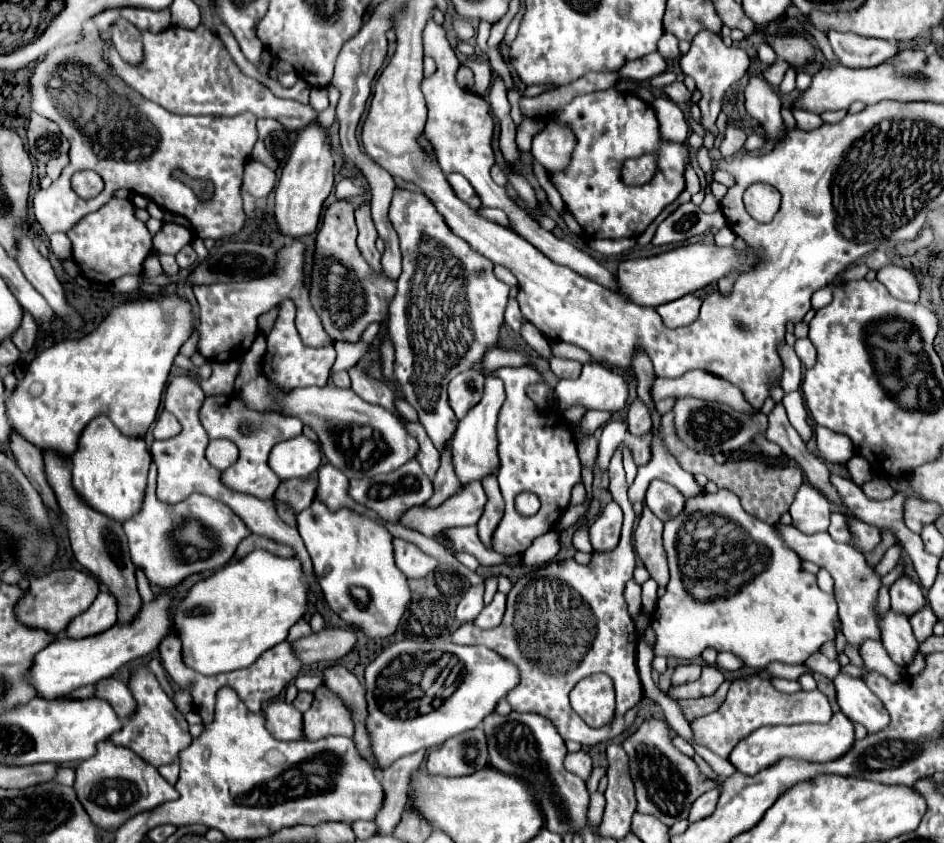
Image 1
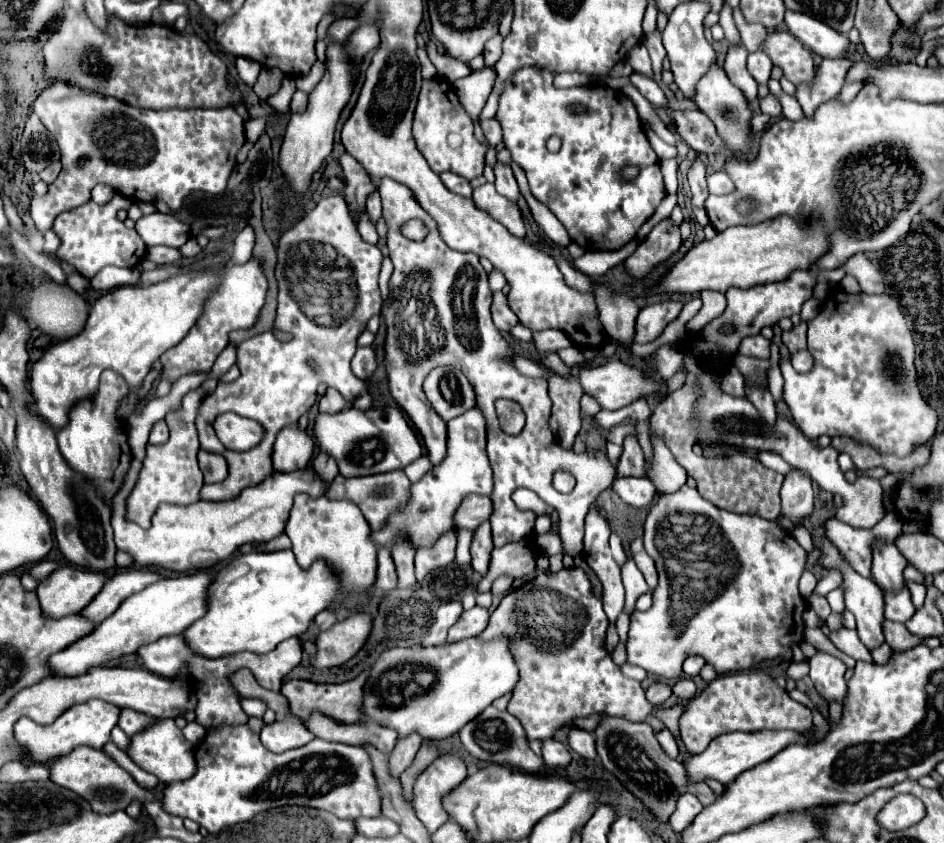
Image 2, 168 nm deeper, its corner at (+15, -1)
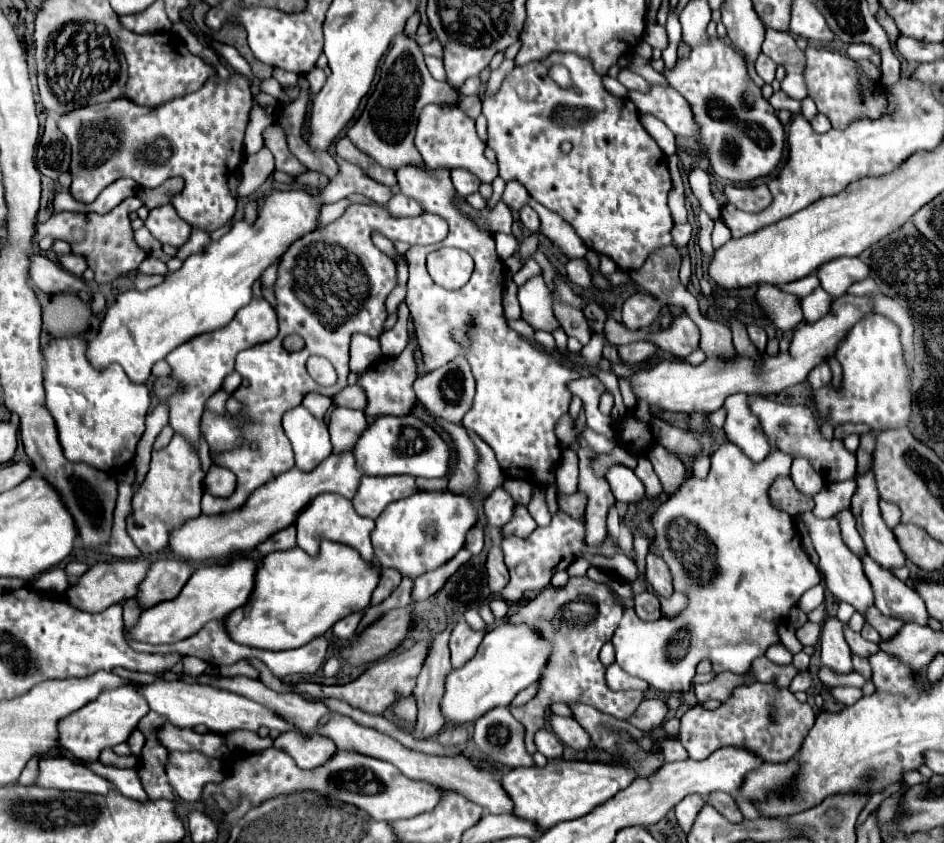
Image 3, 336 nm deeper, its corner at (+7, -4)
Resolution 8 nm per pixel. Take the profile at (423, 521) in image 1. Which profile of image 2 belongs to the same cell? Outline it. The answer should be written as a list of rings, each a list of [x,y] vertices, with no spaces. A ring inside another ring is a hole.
[[[466,496],[464,504],[456,510],[456,528],[468,528],[474,530],[480,522],[488,520],[492,514],[492,502],[488,496]]]

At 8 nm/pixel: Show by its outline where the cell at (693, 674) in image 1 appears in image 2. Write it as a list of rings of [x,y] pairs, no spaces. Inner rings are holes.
[[[654,682],[648,690],[646,690],[646,700],[652,704],[652,706],[660,706],[664,704],[672,694],[672,688],[668,684],[662,684],[662,682]]]

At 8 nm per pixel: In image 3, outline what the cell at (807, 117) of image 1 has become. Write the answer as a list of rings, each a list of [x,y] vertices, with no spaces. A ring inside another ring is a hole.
[[[774,91],[774,95],[768,99],[770,105],[780,111],[780,109],[788,109],[792,113],[800,113],[800,101],[794,101],[792,97],[788,97],[784,91]]]

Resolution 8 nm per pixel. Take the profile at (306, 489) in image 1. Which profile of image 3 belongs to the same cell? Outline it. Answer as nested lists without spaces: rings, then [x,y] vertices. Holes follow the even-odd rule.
[[[344,451],[344,455],[330,455],[324,459],[314,471],[300,471],[290,469],[288,473],[282,473],[276,477],[276,481],[266,483],[260,487],[248,503],[232,513],[222,515],[200,515],[196,519],[188,519],[182,527],[174,529],[170,533],[170,549],[188,559],[188,561],[202,561],[202,559],[222,559],[230,557],[236,551],[250,551],[262,541],[266,541],[272,533],[280,531],[282,527],[288,527],[288,523],[294,523],[298,513],[316,497],[322,493],[338,493],[346,499],[352,499],[356,495],[356,487],[360,485],[364,471],[356,467],[356,461],[352,459],[352,451]]]

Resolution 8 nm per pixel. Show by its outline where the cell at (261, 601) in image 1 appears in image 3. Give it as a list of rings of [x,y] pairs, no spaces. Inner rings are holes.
[[[322,541],[316,557],[308,555],[300,547],[294,547],[290,551],[270,553],[262,561],[256,573],[256,587],[250,595],[250,601],[226,617],[226,629],[236,643],[242,643],[248,647],[258,647],[258,649],[268,649],[268,651],[284,651],[284,649],[302,647],[314,637],[324,635],[336,621],[344,619],[346,615],[354,611],[362,611],[370,603],[370,595],[376,589],[380,575],[382,575],[382,565],[376,559],[366,561],[360,557],[356,549],[344,543]]]

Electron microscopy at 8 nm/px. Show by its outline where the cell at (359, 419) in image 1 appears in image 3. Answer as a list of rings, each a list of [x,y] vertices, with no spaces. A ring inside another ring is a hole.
[[[408,415],[408,417],[378,417],[358,439],[356,447],[354,447],[354,457],[358,467],[362,467],[366,471],[366,475],[378,475],[378,473],[368,473],[368,471],[384,471],[384,475],[412,475],[412,477],[446,477],[450,471],[450,457],[452,457],[452,449],[450,445],[430,427],[426,425],[422,419]]]

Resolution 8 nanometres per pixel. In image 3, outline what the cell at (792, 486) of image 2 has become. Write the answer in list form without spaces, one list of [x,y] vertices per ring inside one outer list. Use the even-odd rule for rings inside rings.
[[[796,457],[792,461],[790,477],[792,477],[794,485],[798,487],[798,491],[802,491],[806,495],[816,495],[824,485],[820,475],[816,475],[812,463],[808,463],[808,459],[804,459],[804,457]]]

